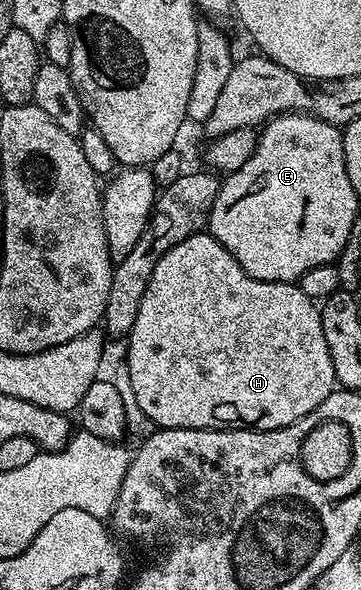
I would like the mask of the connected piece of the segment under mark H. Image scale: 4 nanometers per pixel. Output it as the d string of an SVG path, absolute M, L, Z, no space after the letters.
M207 231L194 233L189 239L177 243L177 247L161 255L157 267L153 267L153 275L147 281L145 299L141 299L141 311L137 311L137 319L133 323L127 343L127 377L131 380L131 393L135 396L135 405L152 421L152 426L161 429L280 429L309 415L313 407L311 392L314 389L314 400L321 402L337 385L333 359L325 343L320 306L302 293L298 284L262 281L249 276L239 266L237 259L229 255L223 244Z

